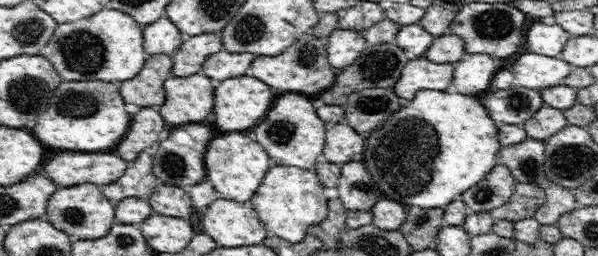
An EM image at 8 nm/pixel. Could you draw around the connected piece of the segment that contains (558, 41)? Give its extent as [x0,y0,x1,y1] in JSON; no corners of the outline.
[527,21,572,57]

